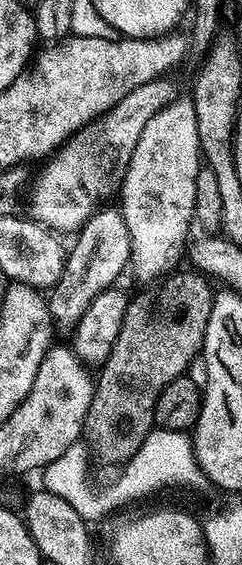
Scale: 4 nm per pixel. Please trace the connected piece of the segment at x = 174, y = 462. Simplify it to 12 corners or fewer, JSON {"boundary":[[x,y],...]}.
{"boundary":[[158,426],[96,496],[86,443],[42,469],[42,487],[88,522],[158,488],[209,484],[192,437]]}

